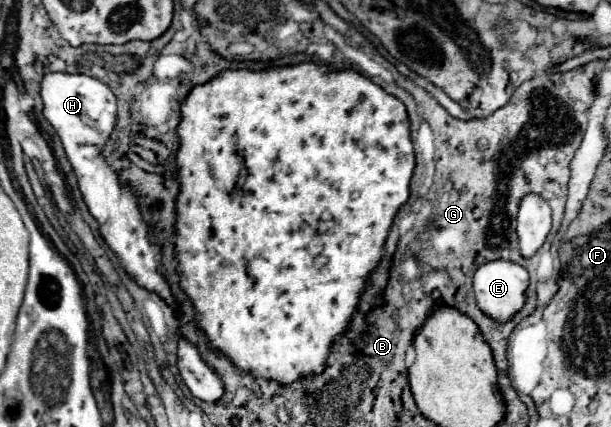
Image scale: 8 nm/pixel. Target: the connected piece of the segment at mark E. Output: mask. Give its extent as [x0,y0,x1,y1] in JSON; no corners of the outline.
[473,260,529,322]

